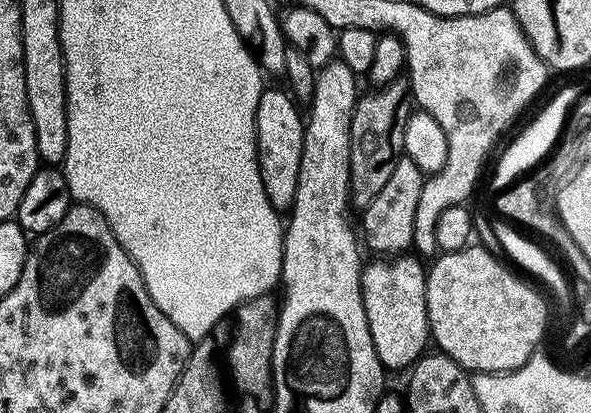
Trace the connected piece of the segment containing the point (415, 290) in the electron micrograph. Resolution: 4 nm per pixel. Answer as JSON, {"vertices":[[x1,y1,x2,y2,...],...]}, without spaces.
{"vertices":[[396,256,391,260,372,261,376,262,369,266,367,263,363,267,364,303,378,360,385,371,411,371,429,353,430,343,433,341,428,315,429,271,420,267,421,259,416,256]]}

